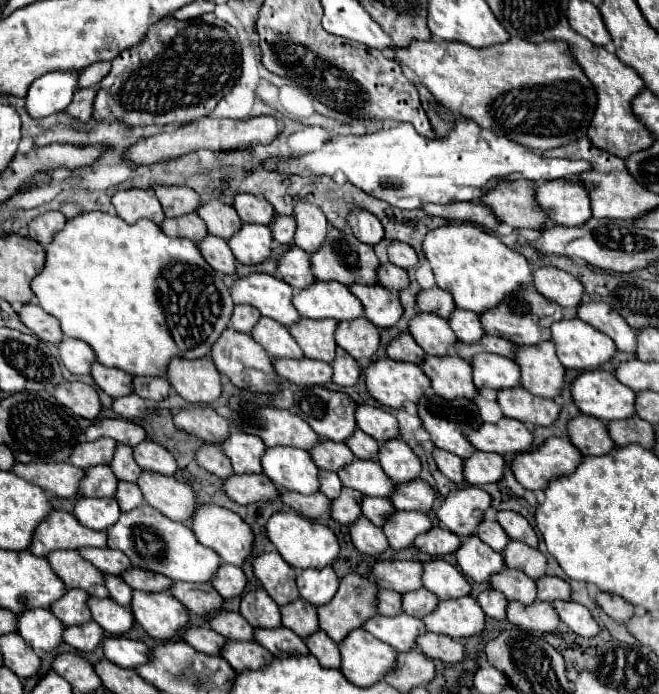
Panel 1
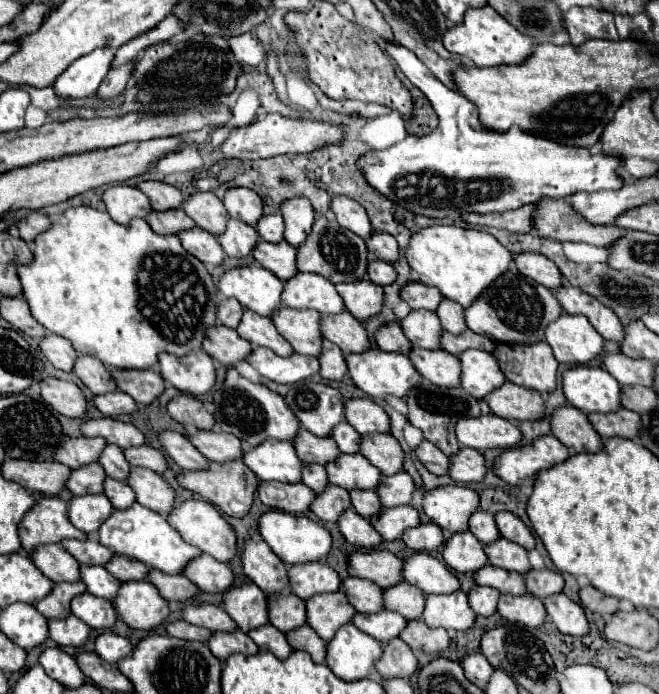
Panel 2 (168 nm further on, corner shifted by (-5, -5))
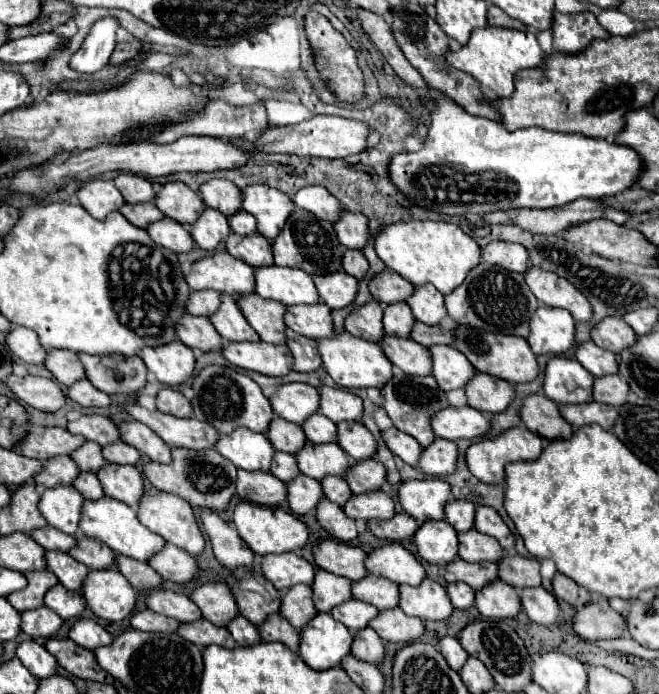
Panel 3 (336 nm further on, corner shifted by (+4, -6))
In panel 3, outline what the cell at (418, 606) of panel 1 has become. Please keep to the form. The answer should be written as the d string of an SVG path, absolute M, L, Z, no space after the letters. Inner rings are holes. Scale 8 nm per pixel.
M367 575L367 579L353 583L353 597L375 605L379 611L395 609L399 603L399 585L377 575Z

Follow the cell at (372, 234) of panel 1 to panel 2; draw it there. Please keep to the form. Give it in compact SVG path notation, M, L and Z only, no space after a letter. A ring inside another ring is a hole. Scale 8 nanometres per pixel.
M334 196L330 200L330 210L334 212L340 226L352 230L360 238L366 240L368 234L372 234L372 224L366 216L366 210L356 200L346 196Z

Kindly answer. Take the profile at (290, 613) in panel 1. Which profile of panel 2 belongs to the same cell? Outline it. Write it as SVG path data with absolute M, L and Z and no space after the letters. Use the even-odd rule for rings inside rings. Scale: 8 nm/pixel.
M272 594L268 596L268 620L282 632L296 630L306 624L304 602L296 594Z

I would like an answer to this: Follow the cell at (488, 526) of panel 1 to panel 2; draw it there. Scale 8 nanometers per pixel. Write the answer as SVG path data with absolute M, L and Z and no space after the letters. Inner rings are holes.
M476 510L470 516L468 528L482 544L488 544L488 542L494 542L496 538L500 538L496 524L494 524L494 516L490 512L484 512L484 510Z

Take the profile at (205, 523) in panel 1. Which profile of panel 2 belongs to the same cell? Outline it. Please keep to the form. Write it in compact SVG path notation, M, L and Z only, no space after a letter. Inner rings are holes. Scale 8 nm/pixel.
M182 500L182 502L178 502L172 508L172 512L166 516L166 520L172 528L176 528L180 532L180 536L188 544L198 546L202 552L214 556L218 562L230 562L238 552L236 534L234 534L232 526L220 516L220 512L212 504L208 504L204 500Z

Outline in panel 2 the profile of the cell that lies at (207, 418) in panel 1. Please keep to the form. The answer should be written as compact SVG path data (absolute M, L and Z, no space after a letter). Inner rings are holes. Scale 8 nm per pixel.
M180 394L168 402L168 414L178 420L184 426L200 428L200 430L210 430L214 426L214 416L204 408L204 404L190 396L190 394Z

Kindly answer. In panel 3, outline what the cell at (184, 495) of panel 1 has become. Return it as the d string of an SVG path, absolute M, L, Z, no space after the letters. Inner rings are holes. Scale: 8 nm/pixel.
M107 463L107 467L103 467L97 473L97 477L107 497L119 499L133 509L139 507L139 499L143 497L145 487L143 487L143 475L133 465Z

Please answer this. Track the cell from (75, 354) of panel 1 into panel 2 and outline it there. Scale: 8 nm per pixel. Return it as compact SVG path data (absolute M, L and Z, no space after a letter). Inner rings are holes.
M46 334L44 338L40 338L38 348L54 368L64 370L64 372L72 370L72 362L78 356L76 350L72 350L72 346L68 346L68 342L64 342L64 338L54 336L54 334Z

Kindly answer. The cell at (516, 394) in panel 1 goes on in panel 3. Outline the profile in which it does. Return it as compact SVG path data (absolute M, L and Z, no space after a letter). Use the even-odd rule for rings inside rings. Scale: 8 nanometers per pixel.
M477 373L467 383L465 393L467 393L469 407L481 413L501 413L509 407L509 403L515 397L515 389L511 383L483 373Z

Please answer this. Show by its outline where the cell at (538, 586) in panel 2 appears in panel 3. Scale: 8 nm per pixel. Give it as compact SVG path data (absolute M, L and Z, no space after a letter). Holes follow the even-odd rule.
M505 555L499 561L499 579L509 583L515 589L539 587L541 585L539 561L537 559L523 559L519 555L515 555L515 557Z

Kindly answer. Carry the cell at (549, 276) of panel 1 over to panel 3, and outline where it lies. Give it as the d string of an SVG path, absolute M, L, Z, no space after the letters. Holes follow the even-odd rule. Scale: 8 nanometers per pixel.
M489 243L487 247L483 247L483 261L515 273L525 273L531 267L527 249L519 247L519 243Z

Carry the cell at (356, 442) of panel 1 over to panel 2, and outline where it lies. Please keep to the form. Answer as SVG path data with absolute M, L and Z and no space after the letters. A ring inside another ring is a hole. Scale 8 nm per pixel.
M340 422L332 428L332 434L334 442L338 444L338 448L342 452L348 452L348 454L354 454L354 452L360 452L360 434L348 424L348 422Z

